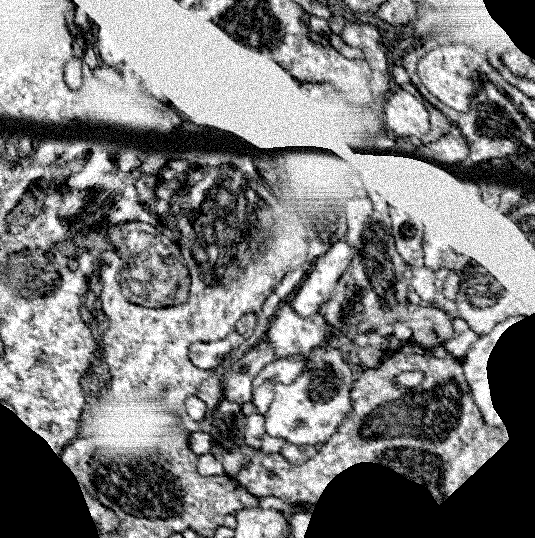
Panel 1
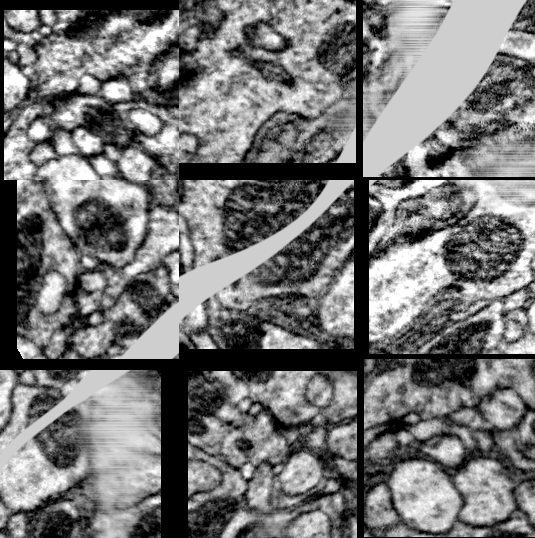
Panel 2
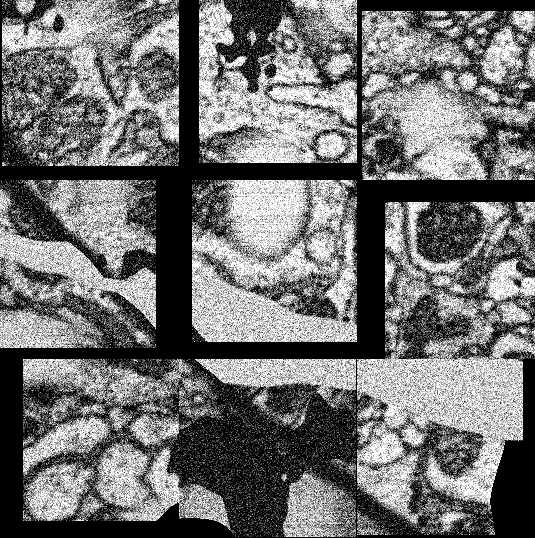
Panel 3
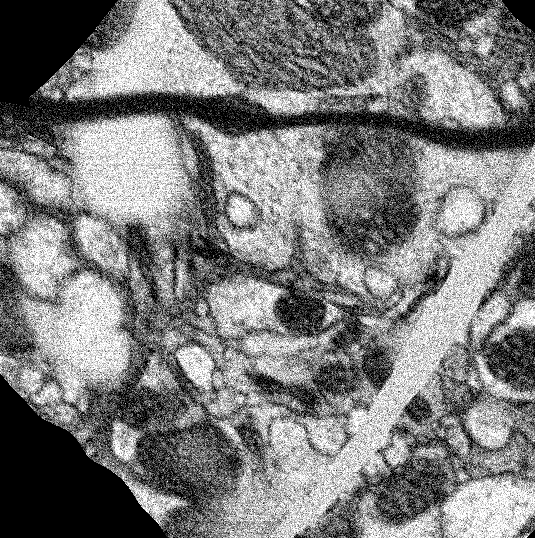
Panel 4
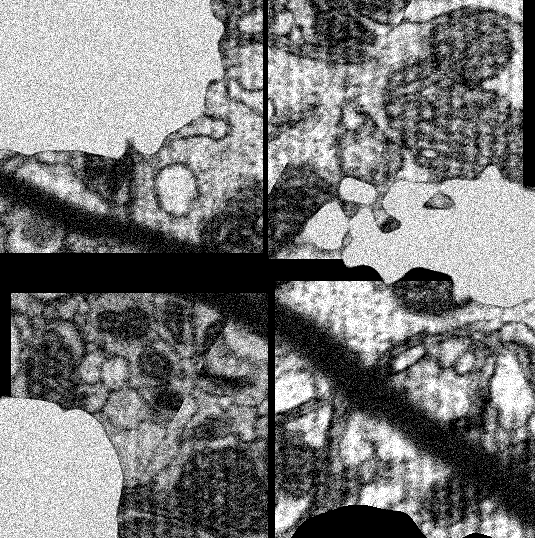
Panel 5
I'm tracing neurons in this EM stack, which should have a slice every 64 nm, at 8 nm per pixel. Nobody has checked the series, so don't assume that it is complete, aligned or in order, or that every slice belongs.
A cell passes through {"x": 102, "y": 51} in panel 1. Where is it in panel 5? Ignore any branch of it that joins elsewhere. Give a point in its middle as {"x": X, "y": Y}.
{"x": 509, "y": 390}

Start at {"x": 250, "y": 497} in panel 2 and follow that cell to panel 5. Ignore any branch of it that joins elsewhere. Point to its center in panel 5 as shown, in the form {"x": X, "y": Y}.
{"x": 245, "y": 420}

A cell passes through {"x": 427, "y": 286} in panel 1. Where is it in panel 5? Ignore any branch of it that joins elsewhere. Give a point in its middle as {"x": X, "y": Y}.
{"x": 116, "y": 372}

